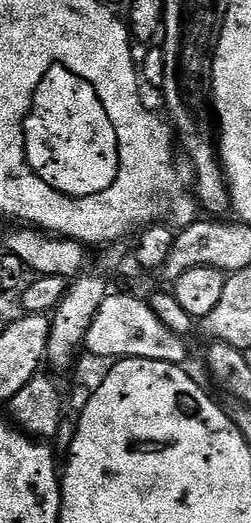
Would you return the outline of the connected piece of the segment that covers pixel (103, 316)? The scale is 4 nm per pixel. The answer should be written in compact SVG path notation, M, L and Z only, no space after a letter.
M127 292L108 294L105 302L101 302L101 310L97 310L97 318L93 318L93 326L89 326L89 334L85 345L86 351L100 356L106 362L121 360L156 360L182 365L187 356L187 343L184 337L176 332L169 332L157 318L146 299L130 296Z

